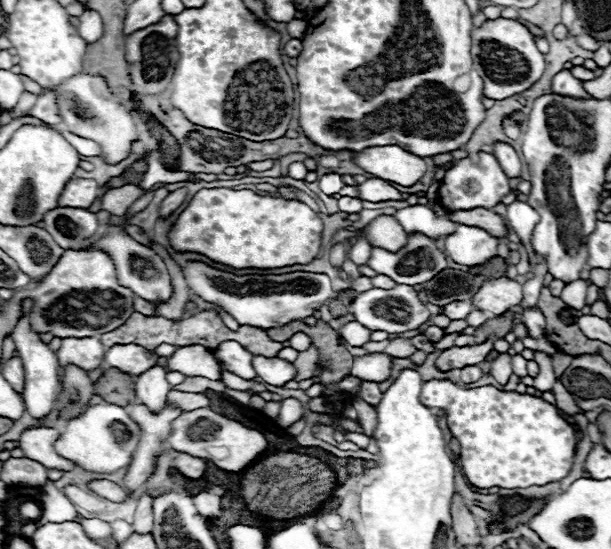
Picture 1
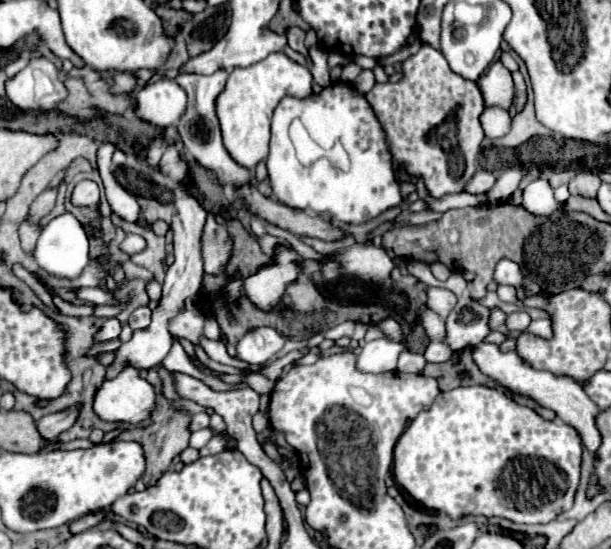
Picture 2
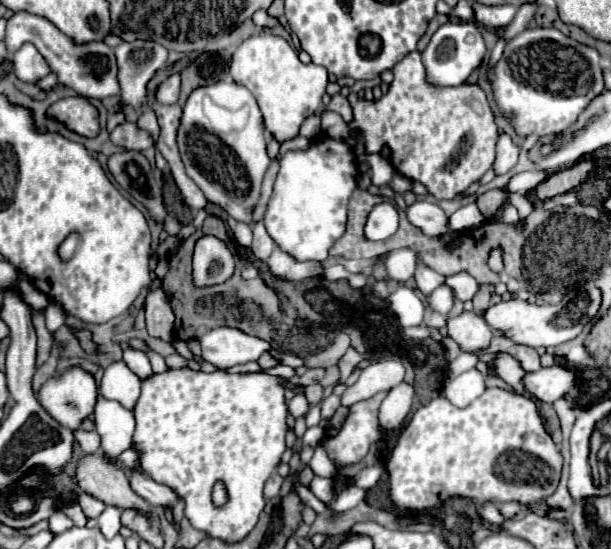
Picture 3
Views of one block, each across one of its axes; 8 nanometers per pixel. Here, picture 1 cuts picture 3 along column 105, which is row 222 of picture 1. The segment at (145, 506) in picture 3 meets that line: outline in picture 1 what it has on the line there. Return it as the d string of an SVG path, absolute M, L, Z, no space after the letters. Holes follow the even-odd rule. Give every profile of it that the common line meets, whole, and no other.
M474 208L474 210L468 210L468 212L448 212L448 218L456 224L468 224L468 226L484 228L488 234L492 234L496 238L506 236L504 220L498 214L494 214L492 210L486 210L486 208Z

